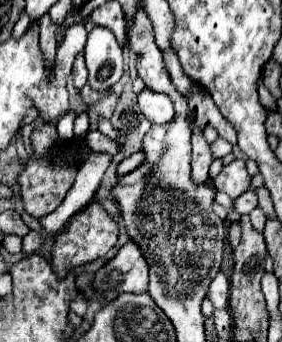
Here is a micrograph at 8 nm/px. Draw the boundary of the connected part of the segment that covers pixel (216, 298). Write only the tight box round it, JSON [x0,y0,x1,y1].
[207,272,231,310]

